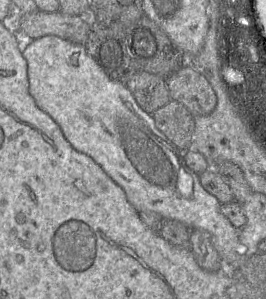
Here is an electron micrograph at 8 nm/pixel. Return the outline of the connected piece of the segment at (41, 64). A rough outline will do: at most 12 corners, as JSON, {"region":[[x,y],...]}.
{"region":[[84,45],[22,54],[29,92],[136,211],[208,233],[239,231],[125,84]]}

